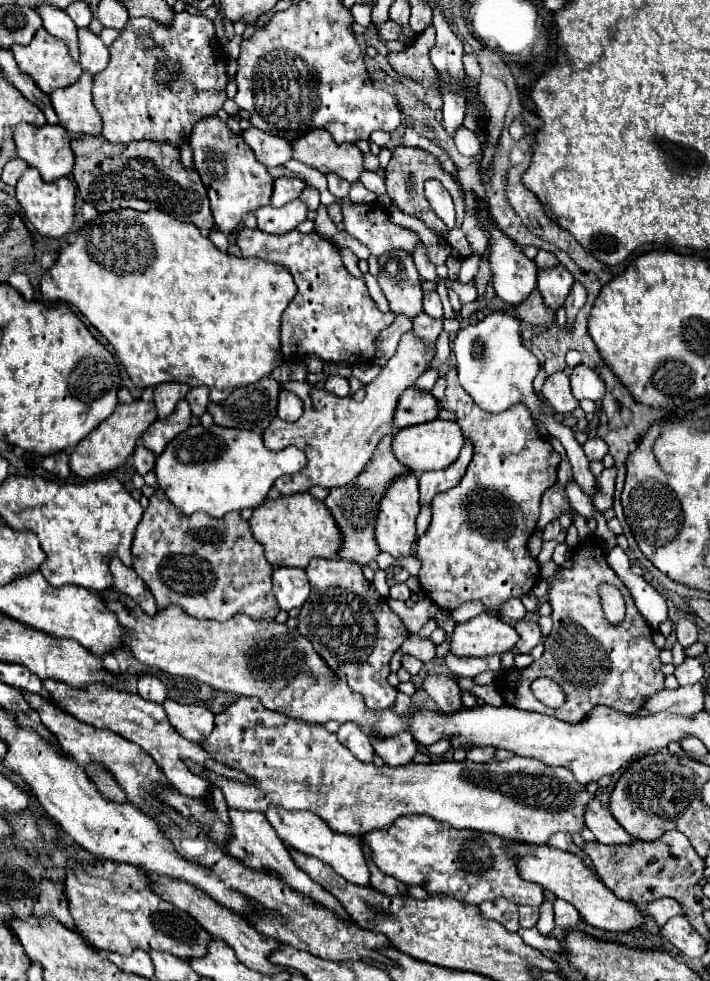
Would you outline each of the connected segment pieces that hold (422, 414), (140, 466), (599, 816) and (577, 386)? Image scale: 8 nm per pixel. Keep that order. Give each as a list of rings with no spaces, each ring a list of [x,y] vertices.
[[[415,386],[403,392],[399,398],[399,410],[395,412],[395,428],[407,428],[435,420],[439,414],[439,402],[431,392],[423,392]]]
[[[139,444],[133,452],[133,460],[135,460],[135,470],[145,476],[149,470],[153,470],[155,466],[155,454],[151,454],[151,450],[147,450],[143,444]]]
[[[597,798],[587,806],[587,828],[595,834],[597,842],[607,846],[631,844],[635,838],[611,816],[609,808],[605,808]]]
[[[579,364],[571,372],[571,392],[577,400],[589,398],[593,402],[599,402],[605,394],[605,384],[593,368]]]

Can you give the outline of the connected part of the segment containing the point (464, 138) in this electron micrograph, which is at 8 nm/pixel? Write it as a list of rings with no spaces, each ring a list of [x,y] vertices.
[[[461,126],[459,130],[457,130],[457,134],[455,134],[455,146],[459,148],[459,152],[463,154],[463,156],[477,156],[479,152],[481,152],[481,142],[479,142],[479,138],[475,136],[475,132],[471,132],[471,130],[467,130],[465,126]]]

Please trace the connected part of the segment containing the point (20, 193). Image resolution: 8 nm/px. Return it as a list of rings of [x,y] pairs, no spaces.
[[[27,168],[23,178],[17,182],[17,200],[23,206],[23,212],[31,220],[31,224],[37,228],[39,234],[49,238],[61,238],[73,228],[75,222],[75,186],[69,178],[59,178],[57,182],[47,184],[39,170]]]

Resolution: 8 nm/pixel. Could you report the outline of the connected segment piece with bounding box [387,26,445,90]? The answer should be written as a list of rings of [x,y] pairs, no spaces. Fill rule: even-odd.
[[[429,26],[421,34],[417,34],[415,40],[405,46],[405,50],[389,52],[387,54],[389,66],[395,72],[419,82],[427,90],[435,90],[435,88],[443,90],[445,78],[435,70],[435,66],[429,60],[429,48],[433,44],[435,44],[435,28]]]

